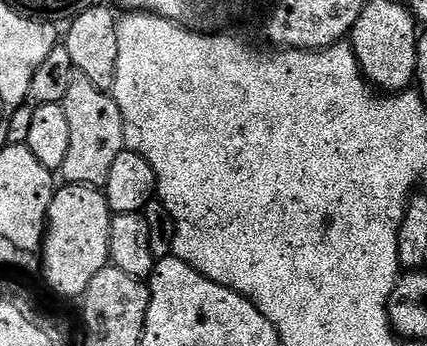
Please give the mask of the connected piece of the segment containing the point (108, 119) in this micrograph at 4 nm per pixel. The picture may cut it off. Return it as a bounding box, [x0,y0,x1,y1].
[60,73,126,187]

